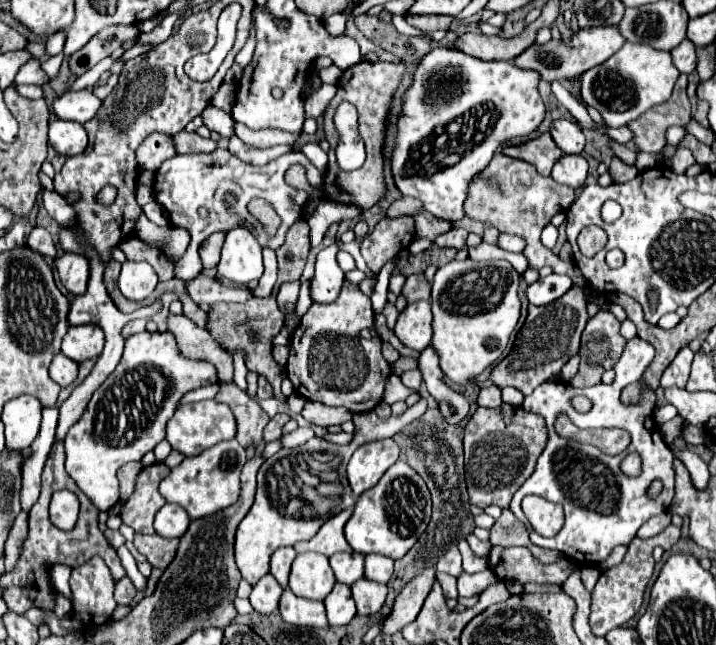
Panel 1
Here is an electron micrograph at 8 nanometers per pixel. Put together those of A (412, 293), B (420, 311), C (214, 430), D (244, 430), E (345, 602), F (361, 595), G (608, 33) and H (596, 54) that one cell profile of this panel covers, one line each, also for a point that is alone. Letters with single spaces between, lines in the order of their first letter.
A
B
C
D
E
F
G H

